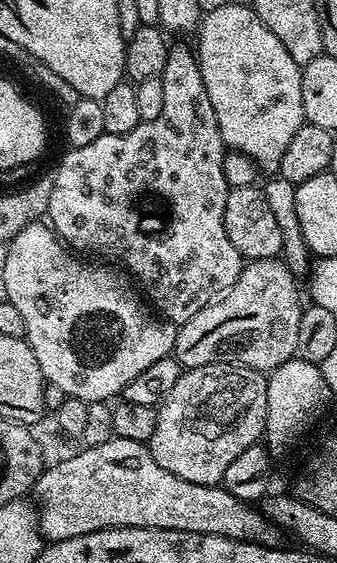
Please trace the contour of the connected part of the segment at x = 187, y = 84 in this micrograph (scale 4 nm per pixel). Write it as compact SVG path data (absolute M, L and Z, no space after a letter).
M171 45L168 52L168 64L164 64L161 80L164 84L164 108L160 116L156 116L156 120L142 122L127 134L103 136L92 140L92 144L75 146L65 151L67 154L59 160L58 167L53 167L52 170L54 176L52 200L48 200L46 212L49 225L67 247L78 252L91 250L94 254L103 254L106 257L103 259L106 260L110 260L110 257L119 258L123 262L121 265L136 279L149 305L166 321L181 324L192 320L192 316L196 316L200 308L204 308L209 302L213 302L215 298L226 293L228 288L232 288L232 284L236 284L244 265L244 259L240 252L236 252L232 240L228 240L228 232L224 232L224 204L228 200L228 192L232 189L231 183L226 183L226 174L222 171L226 166L228 148L222 142L220 128L216 124L216 112L212 112L212 100L208 100L208 88L204 88L204 76L200 76L197 53L191 47L189 50L186 46Z

